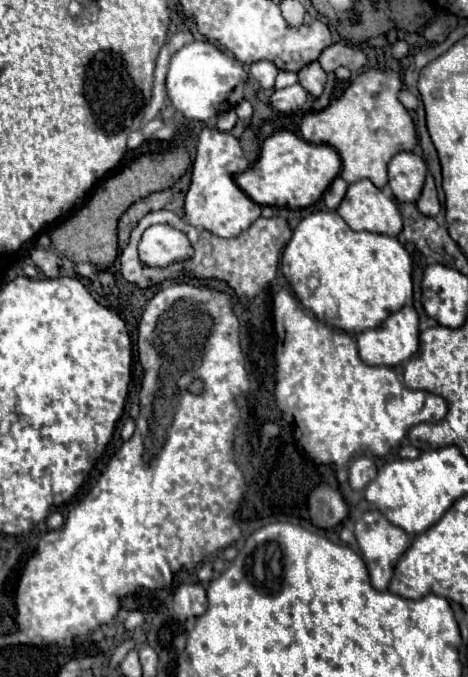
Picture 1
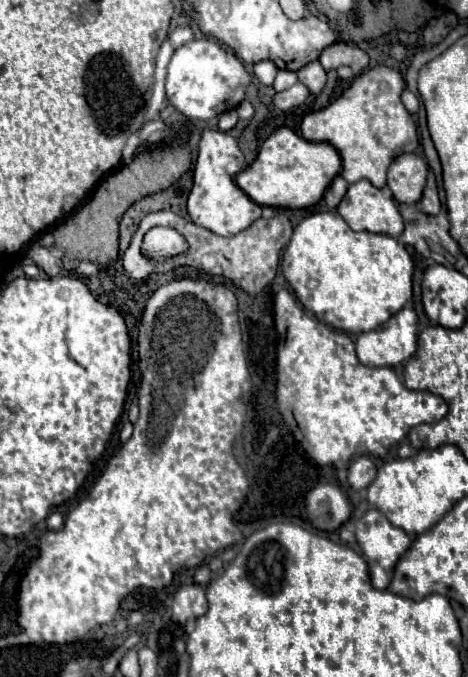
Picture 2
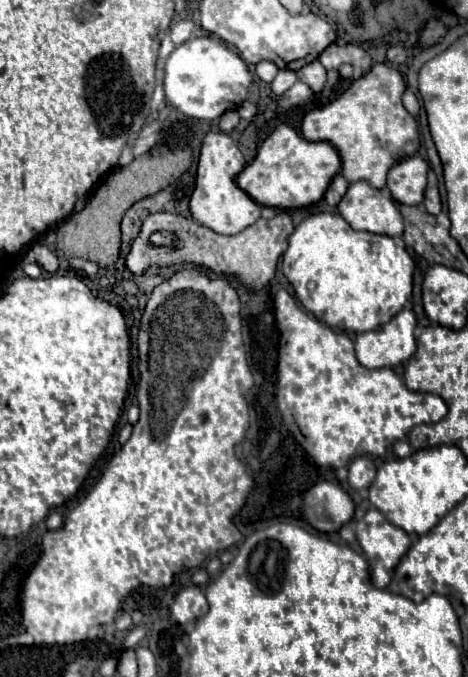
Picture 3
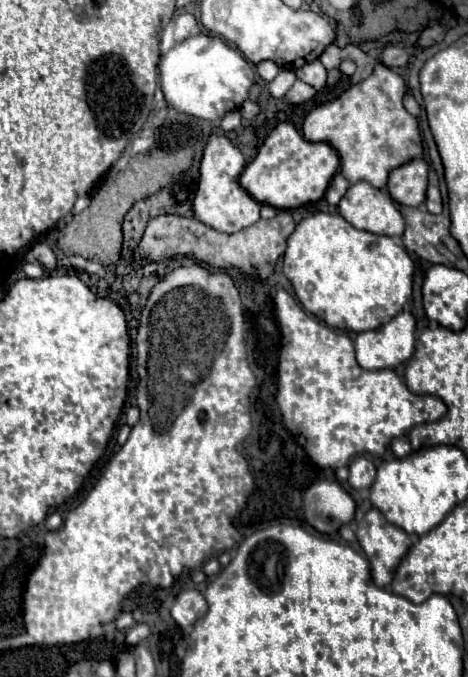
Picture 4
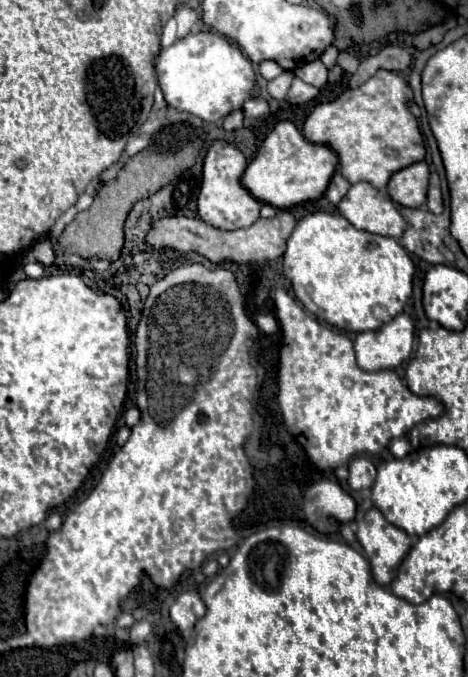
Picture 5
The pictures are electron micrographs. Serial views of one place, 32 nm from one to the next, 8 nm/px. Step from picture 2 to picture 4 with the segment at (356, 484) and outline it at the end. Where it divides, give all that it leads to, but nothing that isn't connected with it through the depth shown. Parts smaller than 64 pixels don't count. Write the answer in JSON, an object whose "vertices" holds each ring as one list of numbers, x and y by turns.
{"vertices":[[356,456,352,462,350,462,350,486,360,490,360,488,370,488,370,484,374,482,376,478,376,466,364,458,364,456]]}

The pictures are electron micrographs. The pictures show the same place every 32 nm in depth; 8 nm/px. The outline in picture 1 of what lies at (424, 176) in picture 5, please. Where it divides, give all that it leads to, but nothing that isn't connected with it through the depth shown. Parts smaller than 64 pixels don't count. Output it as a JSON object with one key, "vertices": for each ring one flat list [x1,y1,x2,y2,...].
{"vertices":[[400,152,388,164,390,188,398,202,416,202,426,178,426,162,414,152]]}

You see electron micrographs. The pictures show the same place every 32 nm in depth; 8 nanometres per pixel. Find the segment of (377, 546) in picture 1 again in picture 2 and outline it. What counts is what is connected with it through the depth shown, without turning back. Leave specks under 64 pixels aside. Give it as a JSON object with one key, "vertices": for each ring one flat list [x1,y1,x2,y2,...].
{"vertices":[[368,510,356,522,356,540,368,562,372,586,386,590,398,558,410,546,408,534,398,526,392,526,378,510]]}

